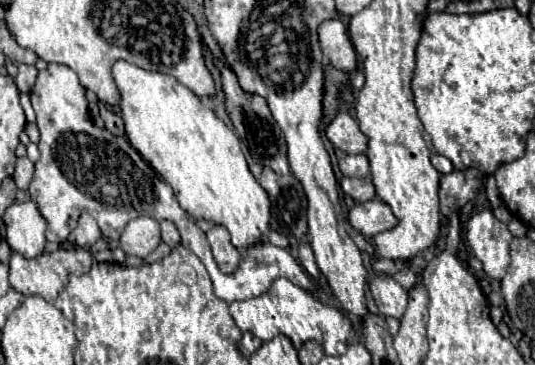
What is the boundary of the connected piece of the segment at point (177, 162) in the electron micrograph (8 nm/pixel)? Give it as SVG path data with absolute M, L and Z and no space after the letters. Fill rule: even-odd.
M117 61L111 67L111 73L121 91L119 107L129 143L173 187L179 205L195 219L211 219L223 225L229 231L231 243L237 249L249 247L251 243L259 241L269 227L269 197L251 175L237 135L213 113L211 100L207 97L197 97L191 89L181 85L171 75L147 71L129 61Z

